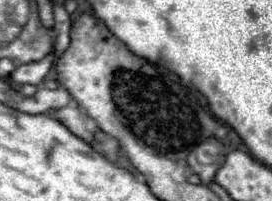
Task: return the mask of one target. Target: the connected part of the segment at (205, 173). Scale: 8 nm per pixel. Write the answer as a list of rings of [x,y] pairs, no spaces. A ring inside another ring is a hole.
[[[193,155],[189,157],[189,167],[191,167],[193,173],[197,173],[197,175],[201,177],[201,183],[205,183],[205,185],[213,181],[213,177],[215,177],[215,173],[217,173],[217,169],[219,169],[217,165],[199,165]]]

